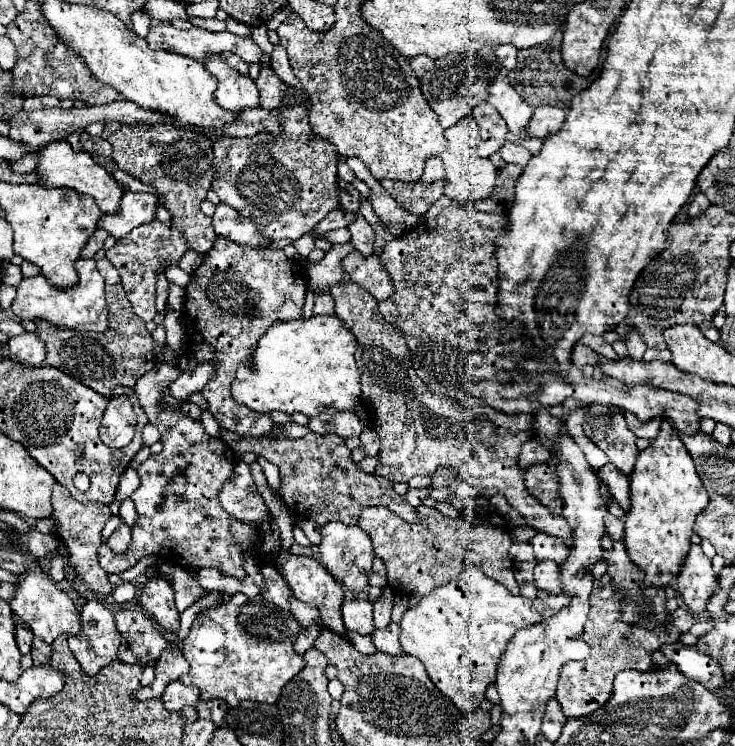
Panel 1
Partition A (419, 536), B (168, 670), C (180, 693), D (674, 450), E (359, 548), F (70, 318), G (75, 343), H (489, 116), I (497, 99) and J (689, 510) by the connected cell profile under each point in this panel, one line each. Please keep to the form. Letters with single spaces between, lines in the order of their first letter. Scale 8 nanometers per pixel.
A
B
C
D J
E
F
G
H
I

